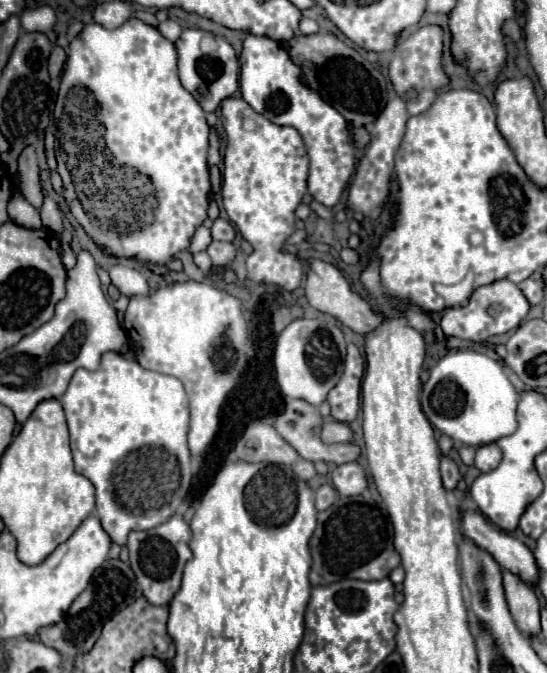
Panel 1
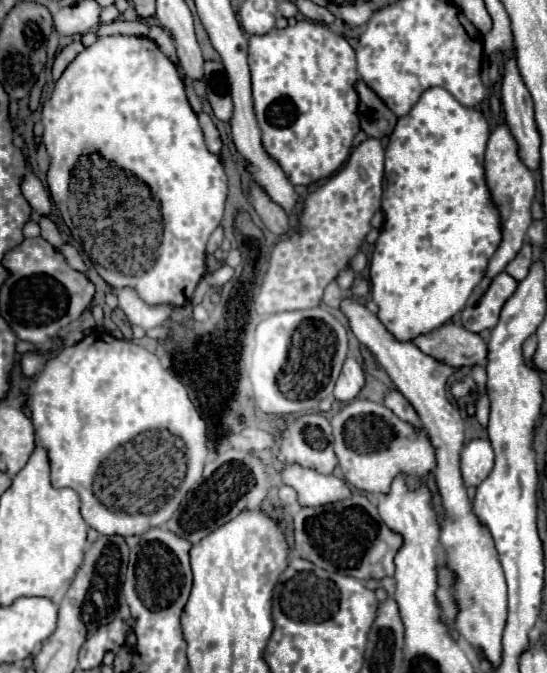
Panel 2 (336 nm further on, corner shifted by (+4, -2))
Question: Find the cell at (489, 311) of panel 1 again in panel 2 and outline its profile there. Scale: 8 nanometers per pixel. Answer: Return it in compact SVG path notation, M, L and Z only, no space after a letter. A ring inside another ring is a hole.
M504 271L496 275L488 285L488 289L484 291L484 295L474 305L468 305L460 313L460 323L464 325L464 329L472 333L482 333L484 329L492 329L498 323L498 315L504 301L516 291L516 285L518 281Z

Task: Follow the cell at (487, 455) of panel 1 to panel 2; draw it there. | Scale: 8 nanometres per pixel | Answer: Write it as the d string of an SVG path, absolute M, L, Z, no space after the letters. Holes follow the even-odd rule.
M488 439L470 441L460 455L460 467L466 487L478 487L494 467L494 449Z

